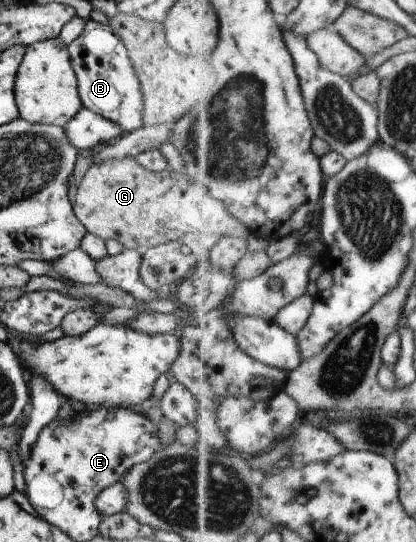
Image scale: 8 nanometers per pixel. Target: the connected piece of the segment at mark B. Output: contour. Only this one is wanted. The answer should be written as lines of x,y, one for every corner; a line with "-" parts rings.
90,18
84,21
82,30
82,33
66,46
76,76
82,108
92,110
117,124
122,128
122,132
129,133
138,129
143,126
142,94
122,40
110,31
108,24
100,24

